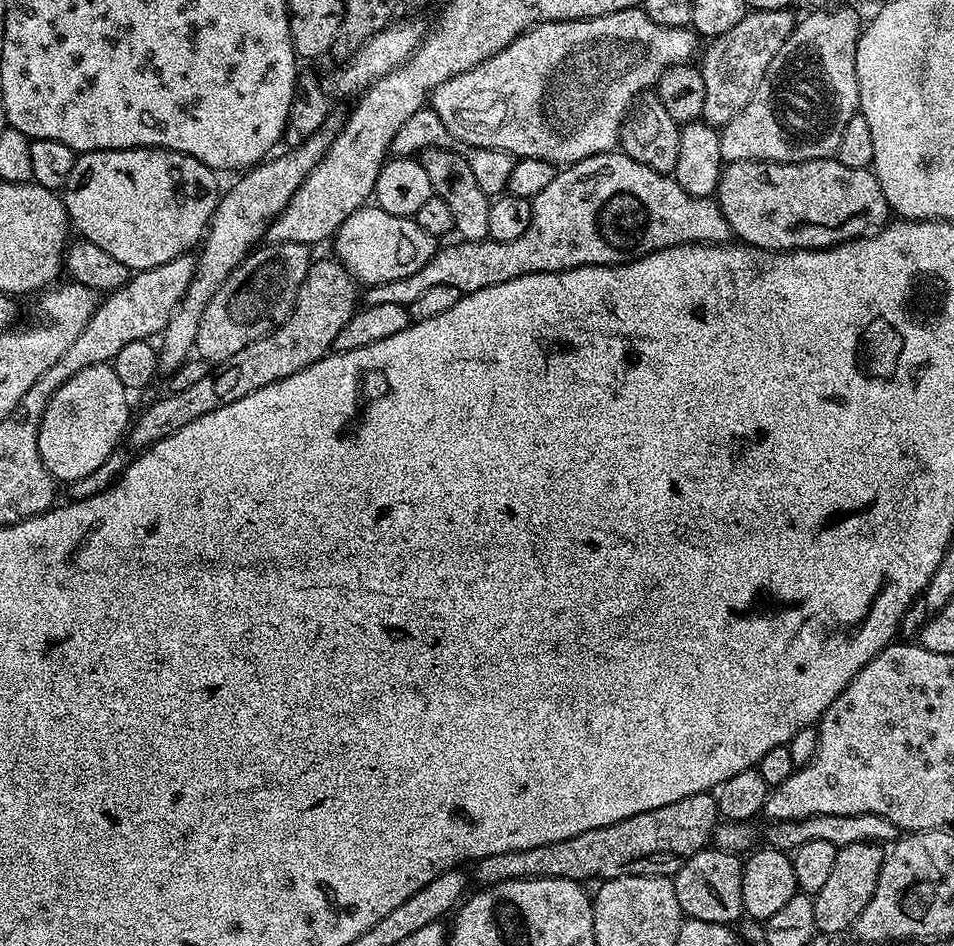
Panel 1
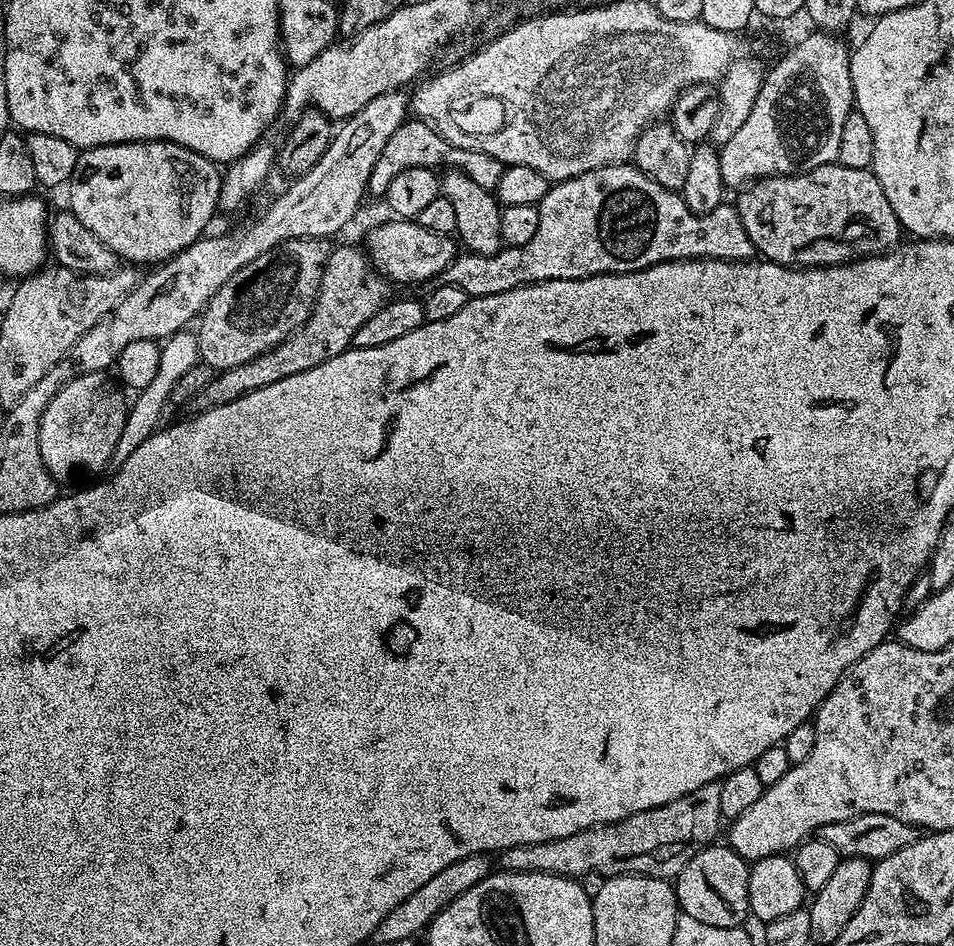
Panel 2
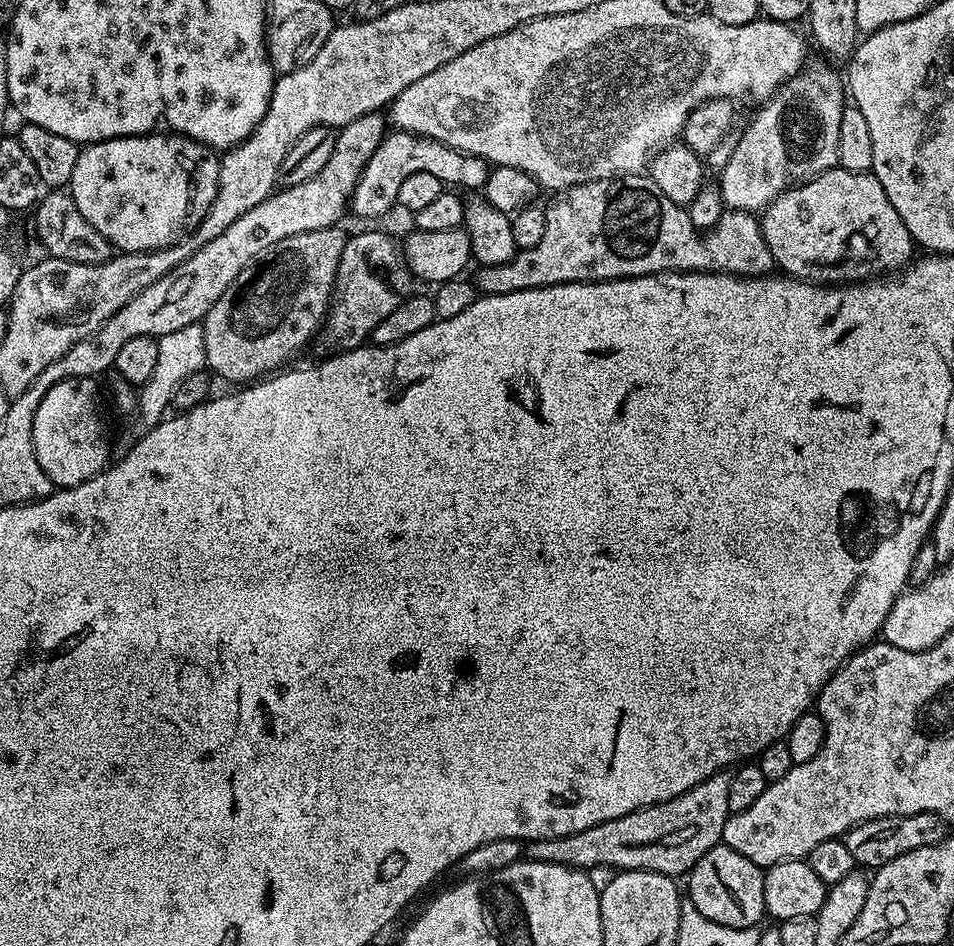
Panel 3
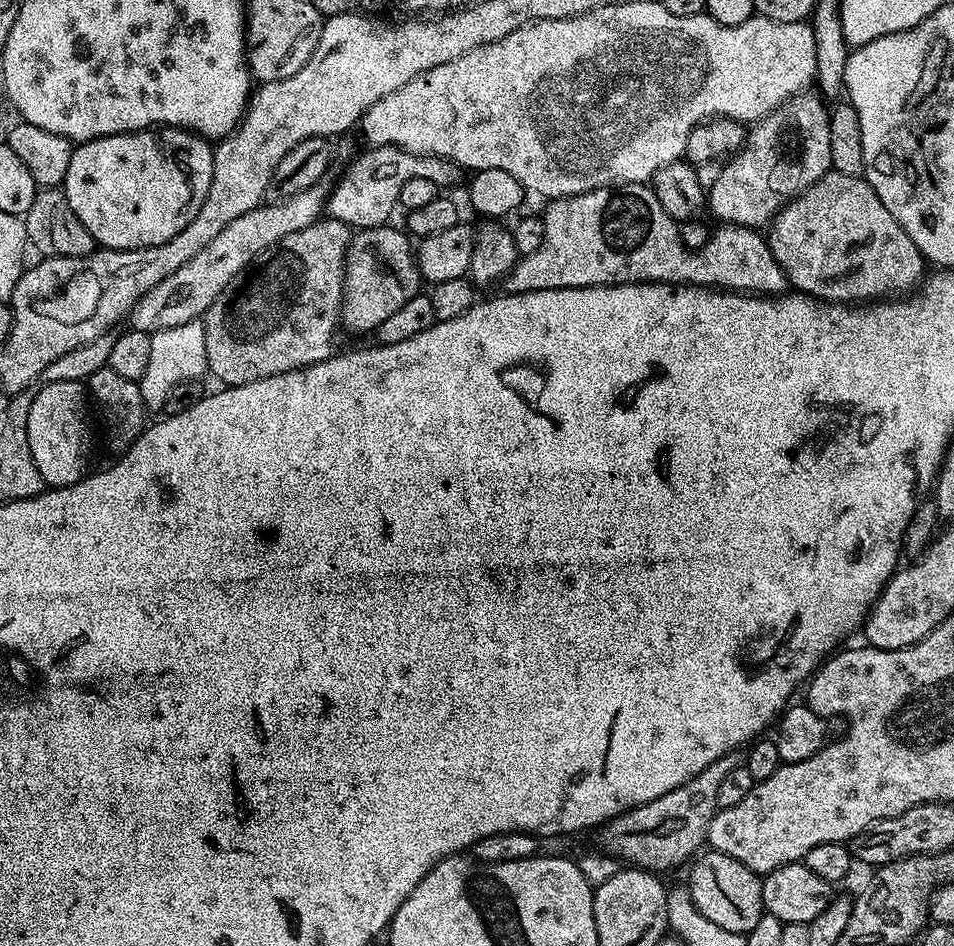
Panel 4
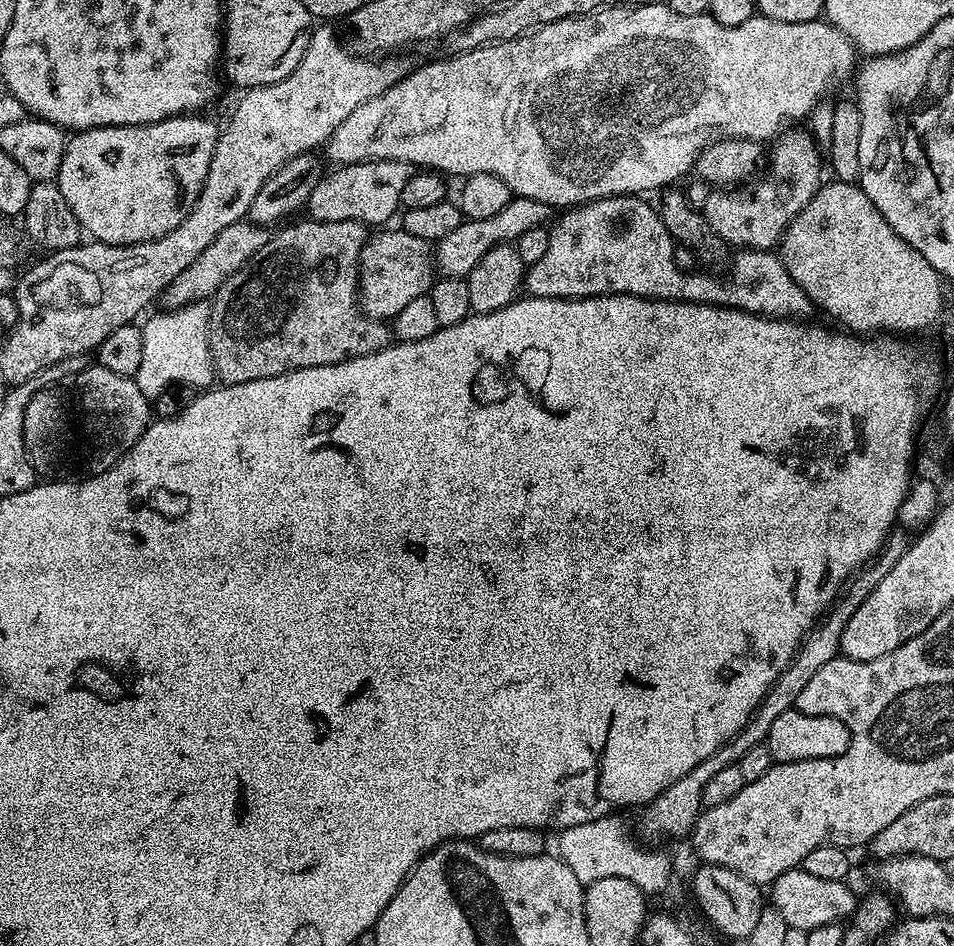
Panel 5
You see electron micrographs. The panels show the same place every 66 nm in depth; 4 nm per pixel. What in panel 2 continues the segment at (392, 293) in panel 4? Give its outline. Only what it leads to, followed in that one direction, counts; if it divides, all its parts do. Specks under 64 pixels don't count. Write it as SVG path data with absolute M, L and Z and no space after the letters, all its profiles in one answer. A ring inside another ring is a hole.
M340 244L336 248L335 245L328 253L326 266L322 270L322 282L306 323L270 352L263 352L242 366L226 368L213 375L212 381L194 397L197 409L207 410L234 402L262 386L282 382L282 378L290 378L302 370L314 370L314 366L322 366L322 362L348 351L352 347L354 333L361 328L362 322L366 322L366 318L374 318L374 314L384 307L390 296L388 287L389 281L373 268L363 247Z

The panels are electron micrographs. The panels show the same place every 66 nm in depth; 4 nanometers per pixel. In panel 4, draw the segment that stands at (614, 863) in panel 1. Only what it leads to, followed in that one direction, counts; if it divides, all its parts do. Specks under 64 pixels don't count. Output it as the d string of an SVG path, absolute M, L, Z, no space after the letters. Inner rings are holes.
M741 751L728 752L690 782L670 790L670 794L662 794L662 798L654 798L654 802L639 804L607 821L605 832L600 836L603 851L617 861L625 860L625 865L653 874L664 874L667 868L676 868L679 864L687 865L705 847L708 827L718 811L720 784L734 769L741 767L743 760Z

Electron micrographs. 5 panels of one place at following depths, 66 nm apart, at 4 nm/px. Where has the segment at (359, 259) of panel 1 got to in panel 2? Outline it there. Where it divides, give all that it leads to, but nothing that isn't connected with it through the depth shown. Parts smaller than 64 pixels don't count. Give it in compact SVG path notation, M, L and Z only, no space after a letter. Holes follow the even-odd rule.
M388 218L385 224L368 232L366 251L373 268L389 281L416 284L419 280L439 277L458 255L458 244L452 236L439 236L421 228L412 218Z

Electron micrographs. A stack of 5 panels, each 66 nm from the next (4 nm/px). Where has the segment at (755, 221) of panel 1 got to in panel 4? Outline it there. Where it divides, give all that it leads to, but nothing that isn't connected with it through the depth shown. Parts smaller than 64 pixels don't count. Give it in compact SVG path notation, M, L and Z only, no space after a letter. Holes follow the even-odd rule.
M835 170L828 171L818 183L791 197L772 217L766 239L768 249L784 271L787 283L817 300L872 302L889 294L904 294L915 289L926 272L926 261L918 246L910 242L910 234L898 226L894 214L886 210L882 198L878 198L868 181Z

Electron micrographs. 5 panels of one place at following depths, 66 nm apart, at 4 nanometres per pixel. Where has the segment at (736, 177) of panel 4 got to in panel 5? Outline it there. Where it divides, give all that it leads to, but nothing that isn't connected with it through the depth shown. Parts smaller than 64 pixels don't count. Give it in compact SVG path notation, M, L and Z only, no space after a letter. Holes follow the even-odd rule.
M785 130L776 137L771 145L772 152L770 148L770 155L766 160L768 176L761 175L755 183L748 186L753 188L712 190L709 191L712 193L705 198L702 211L706 222L713 232L733 249L775 249L785 230L790 226L790 222L794 222L794 218L802 214L810 198L814 198L814 194L820 188L821 149L817 147L808 130L796 131ZM744 190L745 192L740 192Z

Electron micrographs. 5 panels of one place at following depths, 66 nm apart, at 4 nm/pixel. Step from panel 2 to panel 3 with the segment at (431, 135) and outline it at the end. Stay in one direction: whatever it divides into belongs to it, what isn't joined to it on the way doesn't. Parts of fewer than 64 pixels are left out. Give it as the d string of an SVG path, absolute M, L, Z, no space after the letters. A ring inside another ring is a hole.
M392 130L385 135L384 141L370 154L370 162L362 170L360 180L356 183L356 191L350 201L351 211L357 212L364 220L376 220L379 216L387 214L391 208L397 207L396 195L398 186L410 178L410 174L434 174L434 178L441 180L446 186L483 189L490 171L488 161L481 160L479 156L471 156L459 152L457 148L450 147L428 136L415 136L412 132Z

